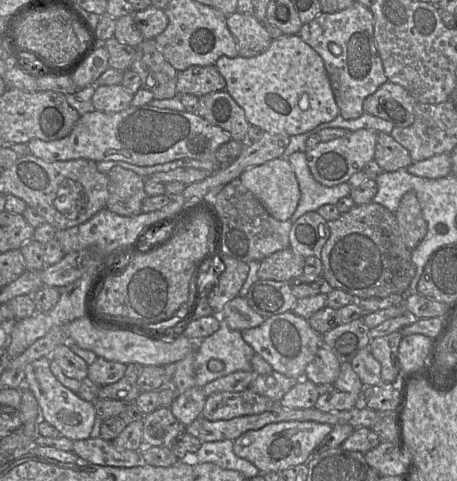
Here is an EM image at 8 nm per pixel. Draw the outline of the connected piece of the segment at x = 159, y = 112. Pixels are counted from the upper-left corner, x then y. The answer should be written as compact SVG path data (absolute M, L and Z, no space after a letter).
M146 104L131 105L120 112L94 110L85 113L66 137L51 141L33 139L26 145L30 154L49 162L88 159L153 166L181 158L213 161L219 147L230 139L229 132L209 123L197 113Z

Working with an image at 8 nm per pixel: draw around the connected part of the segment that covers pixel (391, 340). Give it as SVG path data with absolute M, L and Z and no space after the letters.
M401 332L374 338L368 349L381 365L381 376L385 383L393 383L399 374L398 348L403 336Z

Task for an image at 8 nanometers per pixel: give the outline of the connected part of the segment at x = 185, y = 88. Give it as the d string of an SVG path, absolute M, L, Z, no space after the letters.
M215 65L192 66L178 72L176 87L178 94L193 94L200 97L225 90L226 81Z

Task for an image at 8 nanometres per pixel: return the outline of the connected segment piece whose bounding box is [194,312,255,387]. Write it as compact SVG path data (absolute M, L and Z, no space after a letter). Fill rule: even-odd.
M222 312L214 316L220 322L219 329L195 342L194 368L198 387L235 371L252 371L251 359L255 355L253 348L242 338L240 331L229 327L222 318ZM212 359L222 361L224 369L210 371L208 362Z

